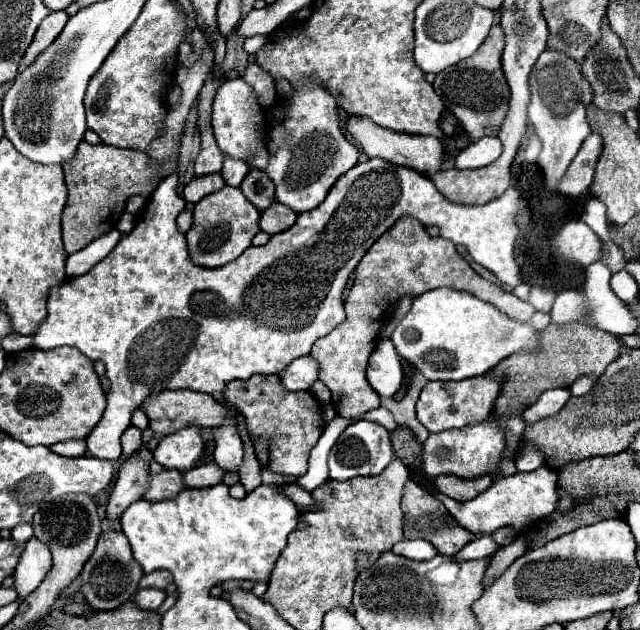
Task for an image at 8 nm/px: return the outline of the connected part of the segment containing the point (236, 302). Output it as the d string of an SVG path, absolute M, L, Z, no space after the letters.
M369 159L369 161L363 161L363 163L357 163L353 169L349 169L349 173L341 175L337 179L337 183L333 185L333 189L329 191L329 195L325 197L325 201L315 207L313 211L307 211L303 215L297 217L295 225L283 233L277 233L269 239L267 245L263 247L249 247L245 249L245 253L223 265L223 267L217 267L217 269L207 269L207 267L197 267L191 263L191 255L189 255L189 249L187 249L187 239L185 239L185 233L181 233L177 229L177 215L185 209L185 199L177 195L177 175L169 175L165 177L159 187L155 189L155 193L149 197L147 201L147 207L143 209L135 229L131 231L131 235L125 235L117 247L105 257L101 259L89 273L85 275L79 275L79 277L71 277L67 279L63 285L51 289L49 293L49 301L47 301L47 317L43 321L43 325L37 327L37 331L33 333L33 345L37 349L55 349L55 347L61 347L61 345L69 345L69 347L77 347L83 355L87 355L91 361L103 361L107 365L107 377L111 381L111 387L107 391L107 409L101 417L101 421L95 425L95 429L89 433L87 437L87 449L93 457L99 457L99 459L119 459L121 457L121 435L123 431L131 425L131 415L133 411L137 409L137 405L141 405L149 395L155 395L159 391L165 391L165 389L191 389L191 391L203 391L203 393L209 393L213 395L217 401L225 401L223 399L223 391L225 391L225 385L233 379L249 379L251 375L255 373L261 373L261 375L273 375L273 373L279 373L279 369L285 369L285 365L289 365L293 359L297 357L303 357L303 355L309 355L311 353L311 347L313 343L323 337L323 335L329 335L341 321L343 321L343 291L345 291L345 285L347 285L347 279L351 275L351 271L357 267L357 263L363 259L363 255L369 251L369 247L387 231L395 225L395 221L403 215L409 215L413 219L417 219L419 223L423 223L425 227L439 227L439 233L441 237L453 241L455 245L465 245L467 251L471 253L471 257L477 261L477 263L487 263L487 269L493 271L497 275L497 279L501 281L509 281L509 283L521 283L521 269L517 265L514 255L515 249L515 239L517 239L517 223L515 223L515 215L517 211L511 207L511 193L503 193L499 199L493 199L491 203L487 205L457 205L457 203L451 203L449 199L445 199L439 189L433 185L433 181L429 177L423 177L421 173L417 173L415 169L409 169L409 167L399 167L399 165L393 165L393 163L387 163L385 159Z

